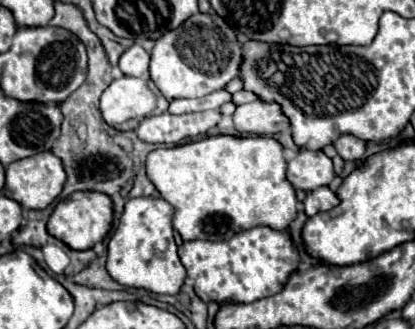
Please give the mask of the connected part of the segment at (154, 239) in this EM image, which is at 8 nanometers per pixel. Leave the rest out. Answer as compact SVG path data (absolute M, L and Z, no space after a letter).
M137 197L125 203L119 227L107 245L107 273L113 281L125 287L147 289L161 295L177 295L185 281L185 267L179 261L177 245L173 239L173 213L175 209L165 199Z

